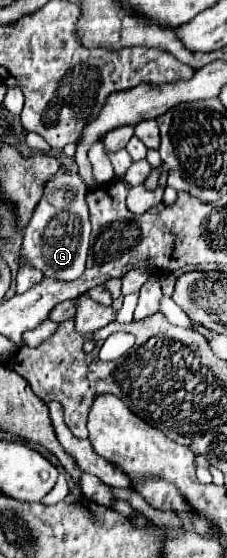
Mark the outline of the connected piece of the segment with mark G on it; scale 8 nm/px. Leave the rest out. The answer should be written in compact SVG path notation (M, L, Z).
M61 173L55 175L43 191L41 201L37 203L33 217L25 227L25 237L21 245L21 255L29 257L31 265L41 269L47 277L73 281L85 271L87 247L89 247L89 207L85 201L87 187L79 175Z

